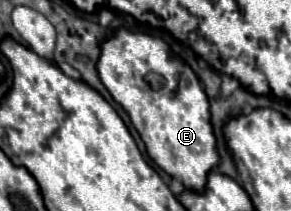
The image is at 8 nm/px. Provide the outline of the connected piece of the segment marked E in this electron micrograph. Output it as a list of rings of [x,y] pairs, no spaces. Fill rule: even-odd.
[[[119,29],[101,47],[97,71],[111,97],[125,109],[141,135],[147,155],[187,189],[205,191],[207,175],[219,165],[219,151],[211,125],[209,99],[193,69],[177,59],[163,39]],[[147,73],[161,75],[165,81],[163,87],[151,89],[145,81]]]

